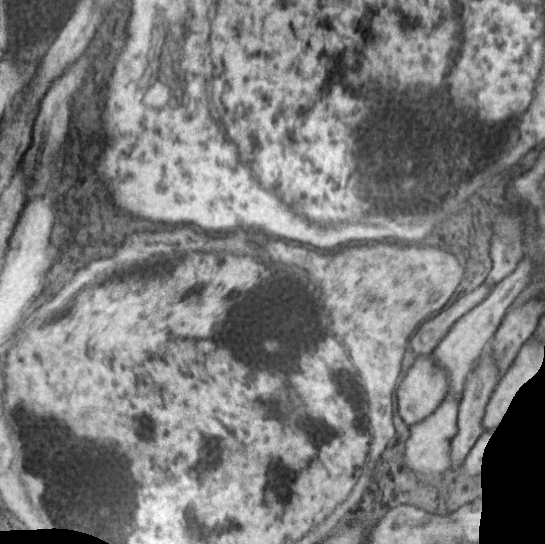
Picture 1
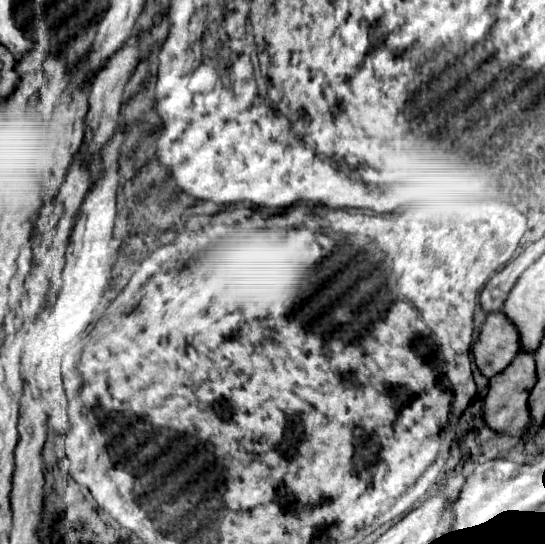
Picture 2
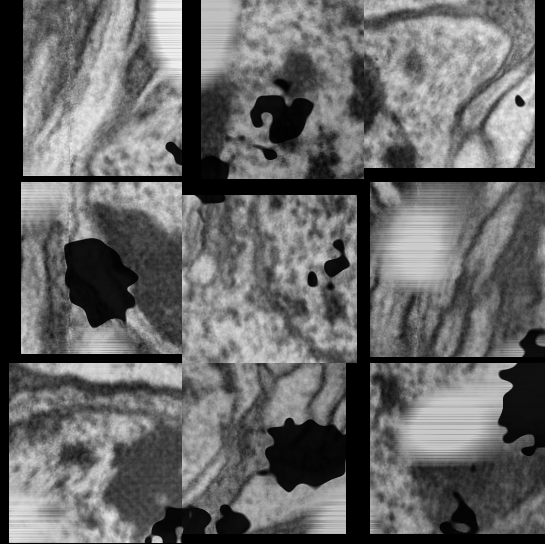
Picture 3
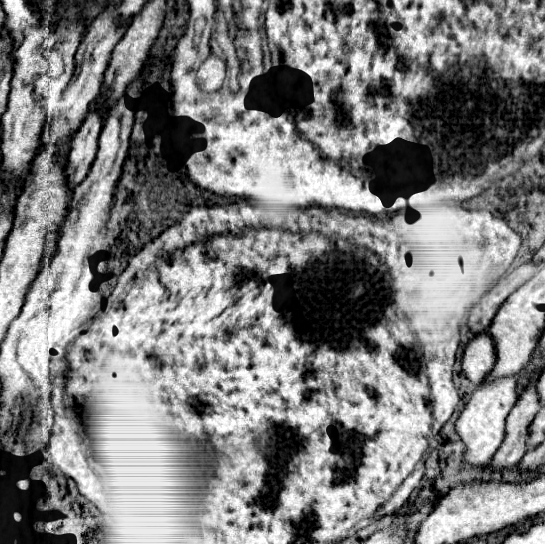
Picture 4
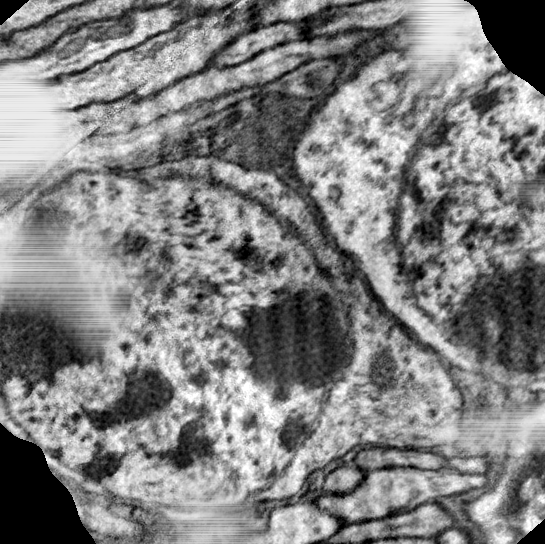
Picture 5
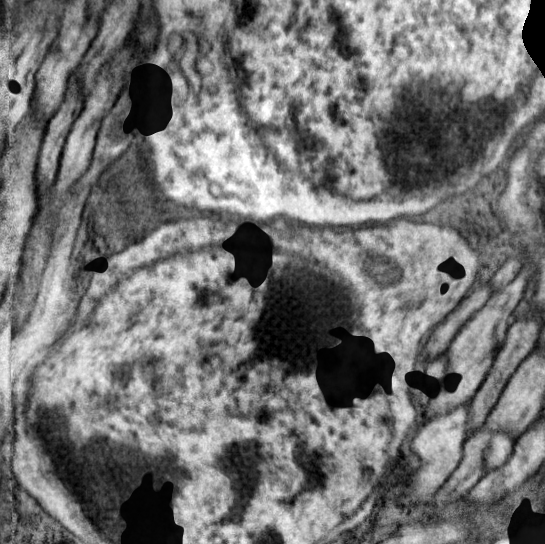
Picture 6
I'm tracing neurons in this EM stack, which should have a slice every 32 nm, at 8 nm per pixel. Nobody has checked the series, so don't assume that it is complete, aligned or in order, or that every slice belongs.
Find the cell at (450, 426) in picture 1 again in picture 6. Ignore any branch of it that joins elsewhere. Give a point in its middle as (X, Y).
(439, 445)

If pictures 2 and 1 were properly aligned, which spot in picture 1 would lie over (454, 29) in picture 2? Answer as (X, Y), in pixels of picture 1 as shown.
(412, 73)

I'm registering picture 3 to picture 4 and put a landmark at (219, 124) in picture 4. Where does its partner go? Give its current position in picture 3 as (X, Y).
(213, 319)

